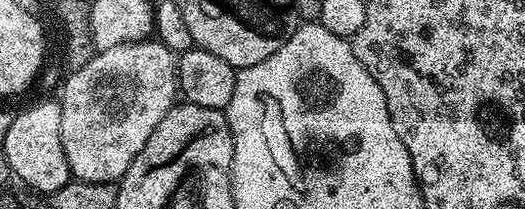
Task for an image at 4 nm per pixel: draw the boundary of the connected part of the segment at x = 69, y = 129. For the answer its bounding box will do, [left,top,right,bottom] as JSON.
[58,40,177,182]

